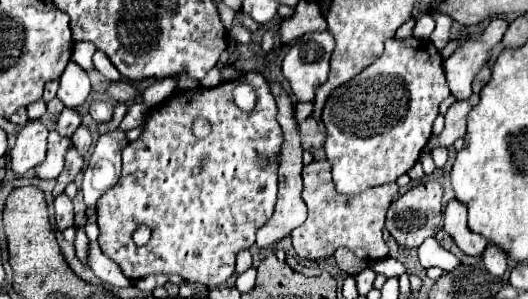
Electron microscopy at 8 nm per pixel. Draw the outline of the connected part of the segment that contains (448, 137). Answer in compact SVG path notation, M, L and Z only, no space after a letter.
M470 96L468 100L454 102L446 112L446 126L442 134L432 136L424 152L432 152L434 148L450 148L458 138L462 138L466 134L466 114L476 104L478 104L478 96Z

